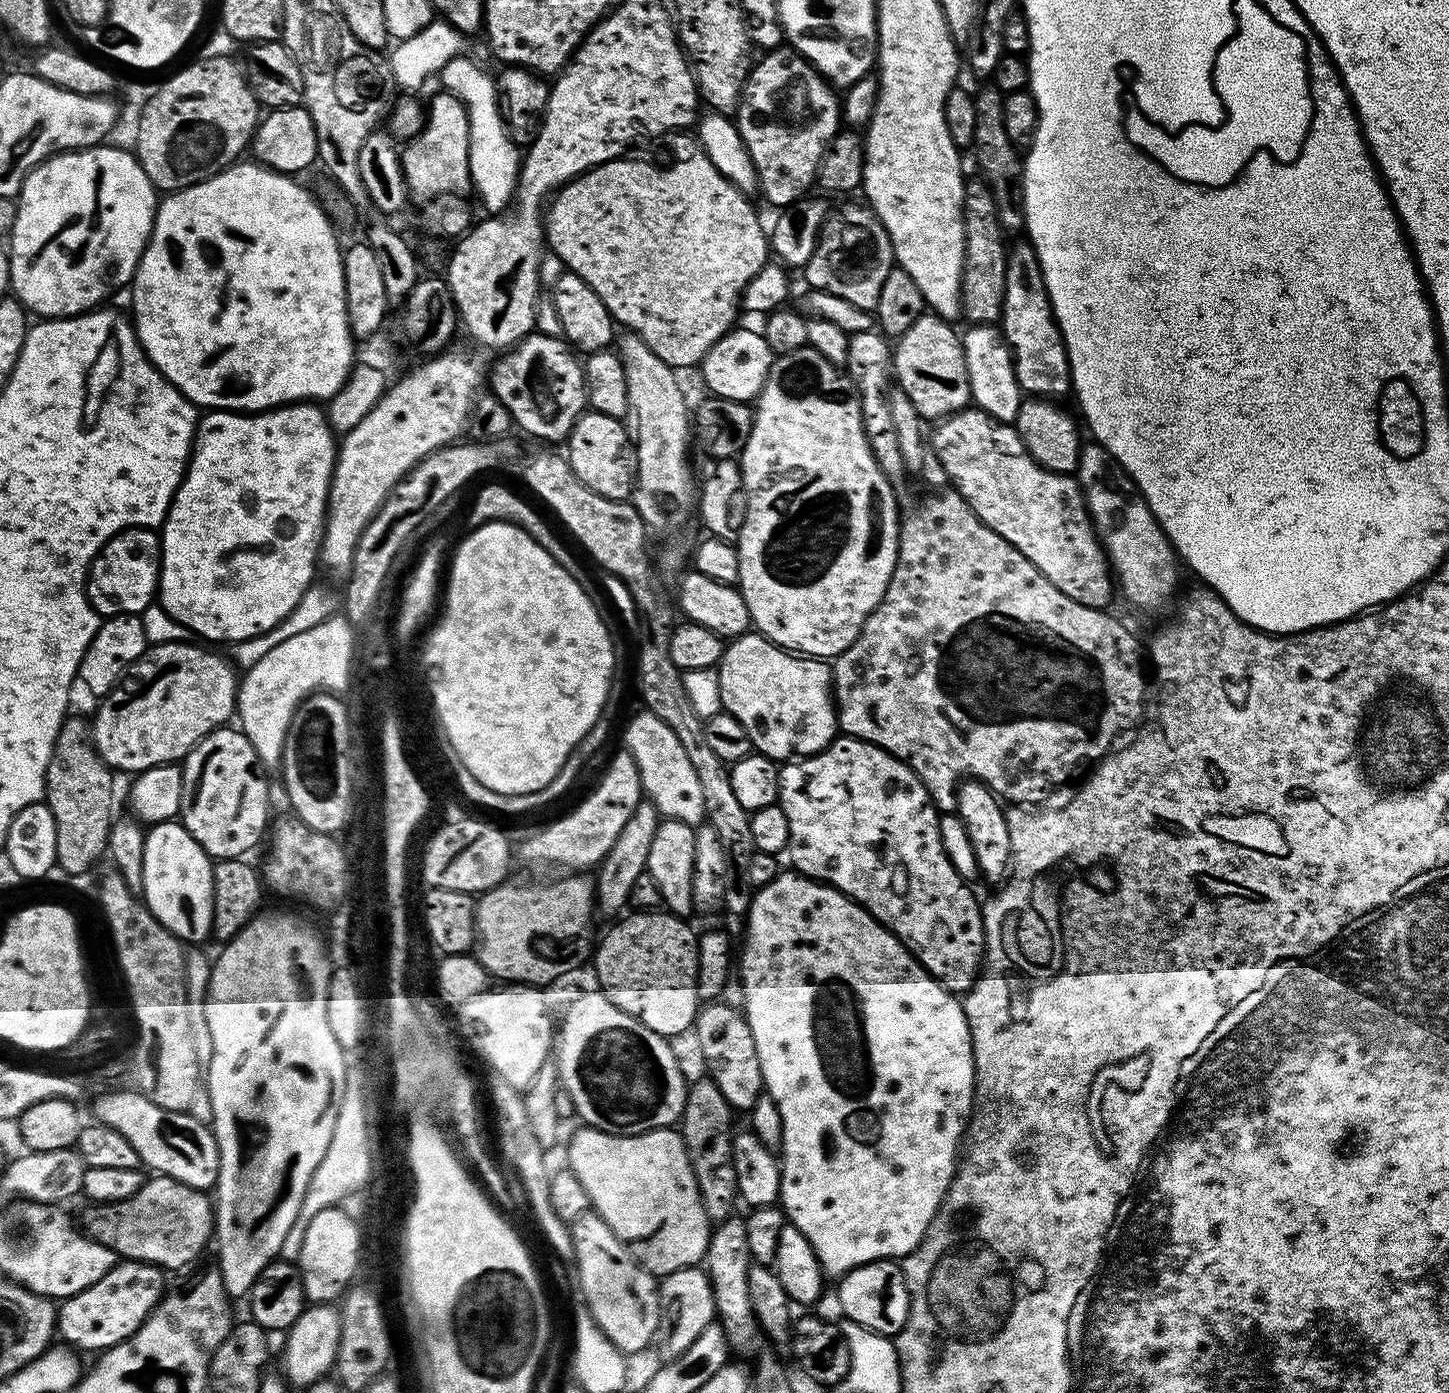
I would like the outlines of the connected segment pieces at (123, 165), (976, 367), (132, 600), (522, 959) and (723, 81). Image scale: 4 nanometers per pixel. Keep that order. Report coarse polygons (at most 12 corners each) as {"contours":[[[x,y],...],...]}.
{"contours":[[[131,151],[57,152],[10,220],[44,318],[131,285],[158,190]],[[999,327],[963,333],[975,407],[1012,422],[1022,403]],[[125,528],[90,565],[101,617],[141,614],[160,587],[160,537]],[[584,874],[475,901],[489,977],[548,986],[593,955]],[[684,8],[703,103],[735,113],[748,80],[744,9]]]}

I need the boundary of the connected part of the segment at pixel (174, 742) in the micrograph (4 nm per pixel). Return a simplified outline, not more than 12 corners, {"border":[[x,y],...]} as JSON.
{"border":[[192,642],[149,646],[90,739],[131,774],[233,719],[238,676]]}

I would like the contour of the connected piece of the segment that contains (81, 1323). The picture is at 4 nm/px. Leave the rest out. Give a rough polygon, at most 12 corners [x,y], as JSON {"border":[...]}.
{"border":[[121,1259],[58,1308],[73,1349],[115,1347],[165,1295],[155,1264]]}

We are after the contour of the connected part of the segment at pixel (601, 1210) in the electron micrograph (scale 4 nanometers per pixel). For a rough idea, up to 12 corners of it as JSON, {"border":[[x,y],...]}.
{"border":[[581,1127],[567,1167],[657,1278],[710,1221],[679,1131]]}

